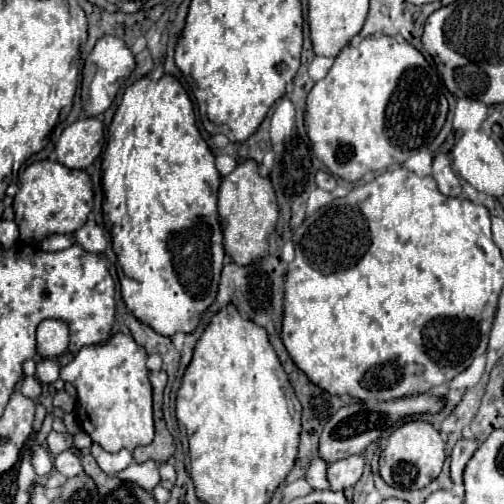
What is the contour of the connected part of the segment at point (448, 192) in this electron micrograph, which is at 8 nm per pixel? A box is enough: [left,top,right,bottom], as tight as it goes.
[431,154,461,196]

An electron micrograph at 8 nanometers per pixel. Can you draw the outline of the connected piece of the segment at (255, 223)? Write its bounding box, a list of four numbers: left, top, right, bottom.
[219,160,279,264]

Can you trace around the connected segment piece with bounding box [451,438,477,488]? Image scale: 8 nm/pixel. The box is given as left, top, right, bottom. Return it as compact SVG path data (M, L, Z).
M459 440L451 452L451 480L455 482L457 488L461 488L463 484L463 472L467 462L473 458L477 450L477 442L475 440Z

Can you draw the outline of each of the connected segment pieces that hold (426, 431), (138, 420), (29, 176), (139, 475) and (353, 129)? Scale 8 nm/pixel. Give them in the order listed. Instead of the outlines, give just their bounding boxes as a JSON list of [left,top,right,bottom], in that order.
[[379,420,445,490],[59,332,155,452],[13,162,93,246],[117,460,161,492],[305,36,447,182]]

